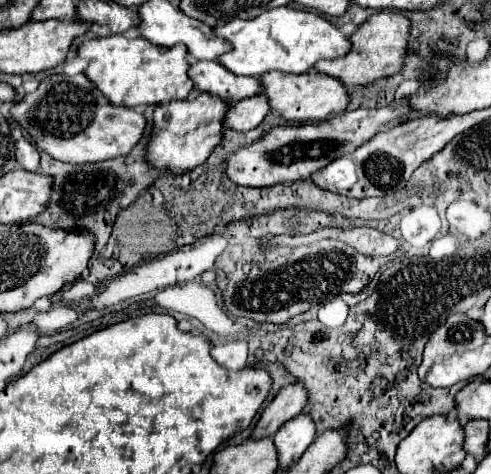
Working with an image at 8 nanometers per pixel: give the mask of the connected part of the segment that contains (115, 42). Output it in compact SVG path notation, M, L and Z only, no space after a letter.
M113 34L107 38L99 38L99 40L87 40L79 46L79 56L89 58L91 64L87 66L85 74L89 76L89 80L93 80L97 84L97 88L111 100L111 104L117 106L149 106L149 104L167 104L169 100L185 100L189 96L191 88L191 80L187 80L187 46L183 44L175 44L171 48L159 48L155 44L147 44L147 40L139 38L127 38L123 34Z

